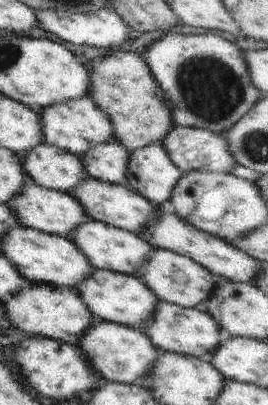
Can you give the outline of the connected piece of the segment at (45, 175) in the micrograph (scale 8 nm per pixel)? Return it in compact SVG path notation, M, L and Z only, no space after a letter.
M43 140L20 156L23 171L38 186L70 193L88 176L80 156Z

